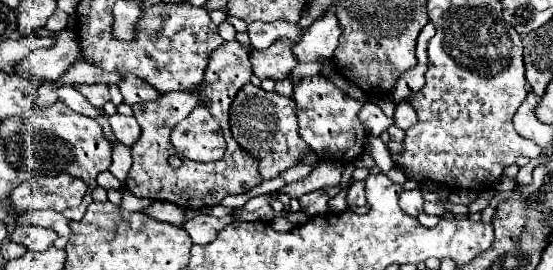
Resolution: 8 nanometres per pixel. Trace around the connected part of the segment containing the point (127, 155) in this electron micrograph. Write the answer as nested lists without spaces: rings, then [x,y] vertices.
[[[117,141],[113,145],[113,165],[111,165],[111,173],[125,183],[127,179],[127,173],[129,173],[129,167],[131,167],[131,149],[127,145],[121,145],[121,141]]]

